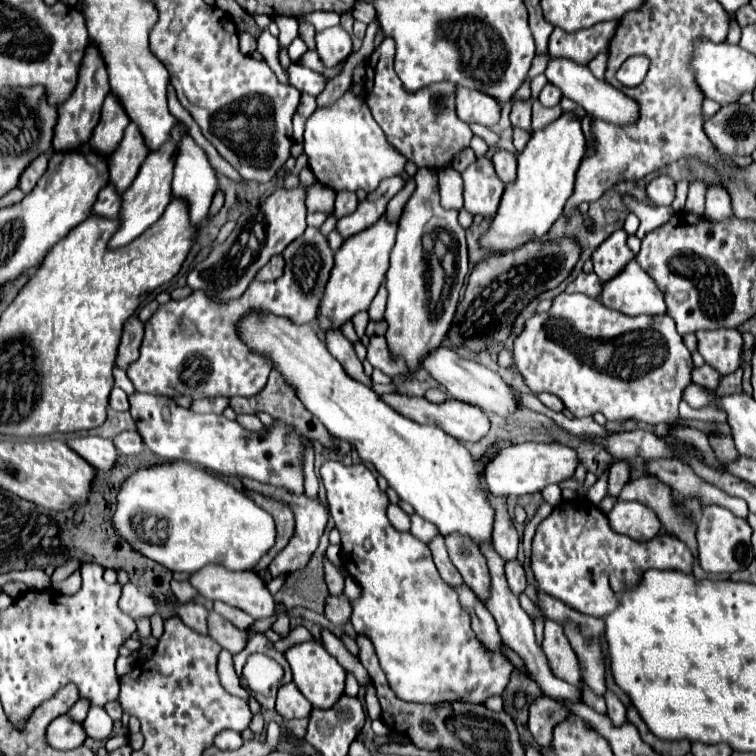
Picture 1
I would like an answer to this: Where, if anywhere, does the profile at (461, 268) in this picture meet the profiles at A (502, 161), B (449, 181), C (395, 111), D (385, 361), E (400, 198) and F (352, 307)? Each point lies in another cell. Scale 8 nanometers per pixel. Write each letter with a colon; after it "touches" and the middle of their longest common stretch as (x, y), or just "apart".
A: apart
B: touches (439, 197)
C: touches (427, 166)
D: touches (387, 348)
E: touches (408, 199)
F: touches (390, 251)

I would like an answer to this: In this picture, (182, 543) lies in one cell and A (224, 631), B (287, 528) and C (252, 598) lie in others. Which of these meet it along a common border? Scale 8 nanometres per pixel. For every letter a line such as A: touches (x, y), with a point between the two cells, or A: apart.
A: apart
B: touches (264, 510)
C: touches (221, 565)

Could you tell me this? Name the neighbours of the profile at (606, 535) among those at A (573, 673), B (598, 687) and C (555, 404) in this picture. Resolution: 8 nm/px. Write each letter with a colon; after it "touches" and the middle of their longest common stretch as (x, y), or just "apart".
A: apart
B: touches (569, 606)
C: apart

